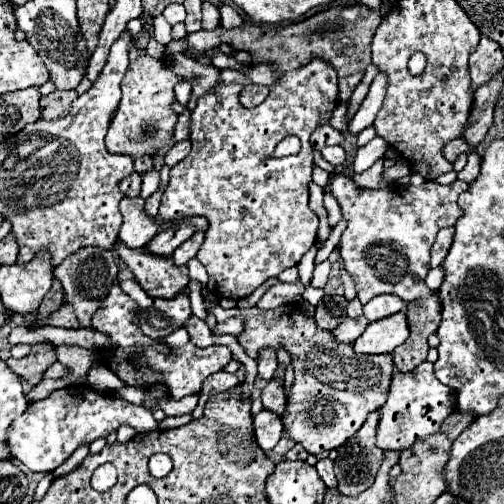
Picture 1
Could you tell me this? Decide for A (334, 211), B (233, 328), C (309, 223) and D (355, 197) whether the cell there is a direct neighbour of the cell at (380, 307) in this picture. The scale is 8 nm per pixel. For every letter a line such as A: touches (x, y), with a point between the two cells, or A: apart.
A: apart
B: apart
C: apart
D: touches (387, 293)

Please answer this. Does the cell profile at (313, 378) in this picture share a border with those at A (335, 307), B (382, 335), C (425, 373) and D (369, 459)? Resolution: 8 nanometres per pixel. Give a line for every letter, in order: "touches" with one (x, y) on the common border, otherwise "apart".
A: touches (320, 327)
B: touches (367, 354)
C: touches (388, 391)
D: touches (357, 429)

